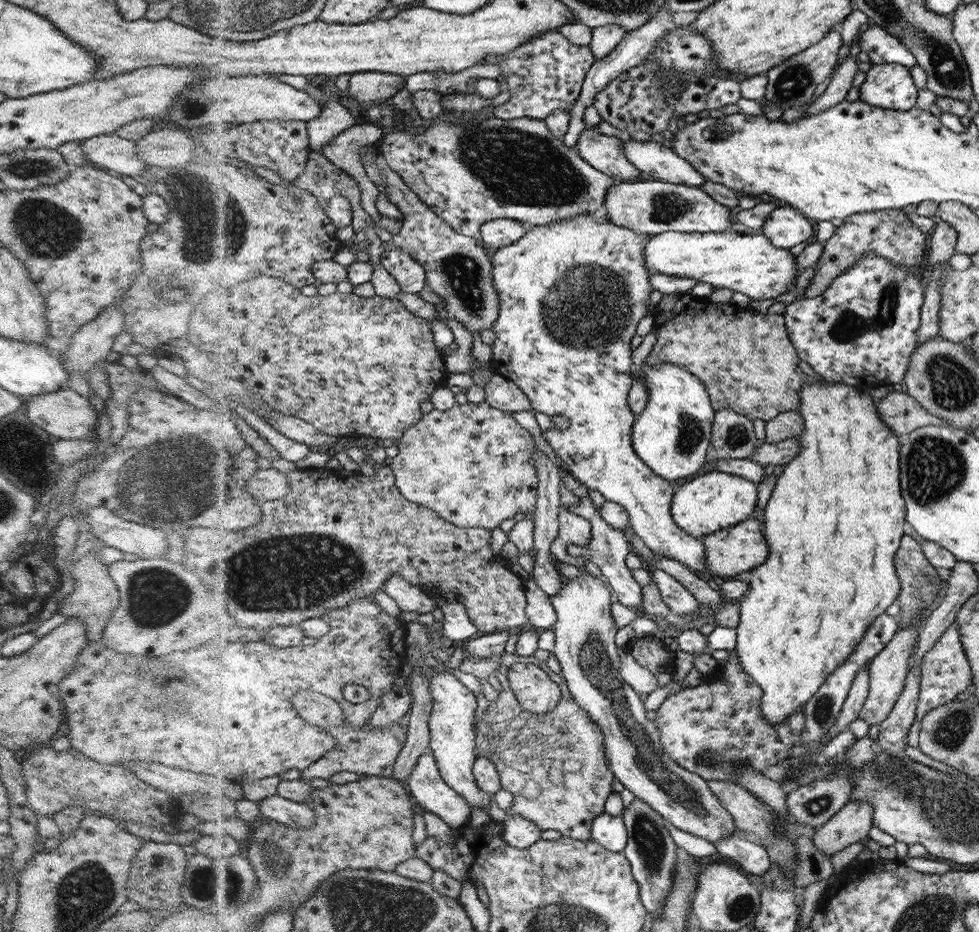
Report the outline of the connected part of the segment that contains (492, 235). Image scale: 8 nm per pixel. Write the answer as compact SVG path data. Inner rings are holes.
M493 218L480 230L480 246L484 249L510 246L523 238L528 228L526 224L512 218Z

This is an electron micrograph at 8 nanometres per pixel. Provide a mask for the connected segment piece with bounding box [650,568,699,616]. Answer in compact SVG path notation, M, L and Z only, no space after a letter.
M651 568L652 581L659 588L661 599L671 608L671 612L681 616L698 614L697 598L671 574Z

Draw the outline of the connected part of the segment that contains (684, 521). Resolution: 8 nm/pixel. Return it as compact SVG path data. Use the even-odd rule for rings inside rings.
M712 471L698 475L675 491L671 503L671 515L681 529L700 540L705 534L746 521L756 508L756 500L758 500L758 490L750 479Z

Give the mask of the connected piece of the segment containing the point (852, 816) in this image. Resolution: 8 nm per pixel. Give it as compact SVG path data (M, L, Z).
M848 801L828 822L818 827L813 846L827 858L868 837L874 824L875 808L866 801Z

